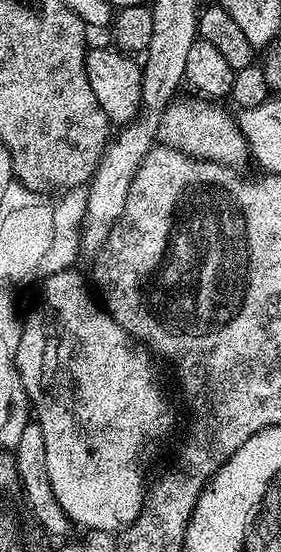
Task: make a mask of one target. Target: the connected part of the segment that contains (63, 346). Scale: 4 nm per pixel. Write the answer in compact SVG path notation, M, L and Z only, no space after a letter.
M69 268L54 272L49 278L43 279L40 290L40 302L32 311L25 313L22 318L24 331L18 344L16 367L20 373L22 384L28 393L31 409L34 411L35 421L42 428L42 437L46 440L46 472L50 472L50 488L54 488L54 496L58 504L62 504L62 512L69 521L77 527L85 526L88 530L116 530L123 532L132 521L140 515L146 505L146 482L144 486L144 453L148 446L155 444L159 438L164 438L172 430L172 414L164 410L164 398L160 395L160 386L156 383L156 374L152 371L153 359L143 345L134 344L133 339L113 318L107 310L94 297L89 283L79 274L79 269Z

